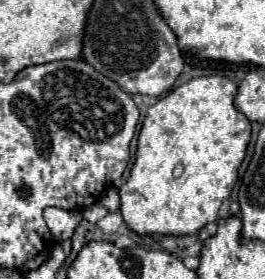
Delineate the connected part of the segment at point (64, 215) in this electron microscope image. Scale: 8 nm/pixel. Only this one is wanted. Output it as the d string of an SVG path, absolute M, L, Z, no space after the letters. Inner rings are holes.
M46 208L43 212L44 220L52 232L54 238L58 240L68 240L72 238L76 226L82 220L82 214L78 210L62 210L62 208Z

